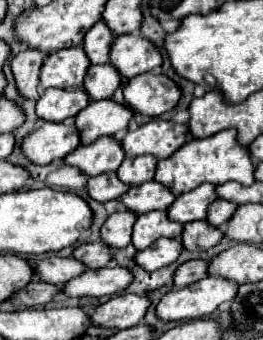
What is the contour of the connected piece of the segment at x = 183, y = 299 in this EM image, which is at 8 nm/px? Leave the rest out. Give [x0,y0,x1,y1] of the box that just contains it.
[157,276,237,320]

